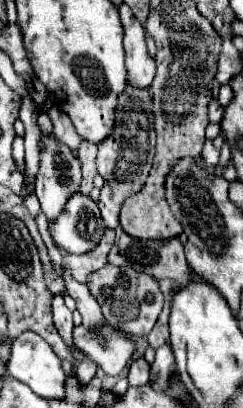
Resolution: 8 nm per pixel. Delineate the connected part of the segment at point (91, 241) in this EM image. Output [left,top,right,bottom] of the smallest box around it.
[50,194,106,254]

